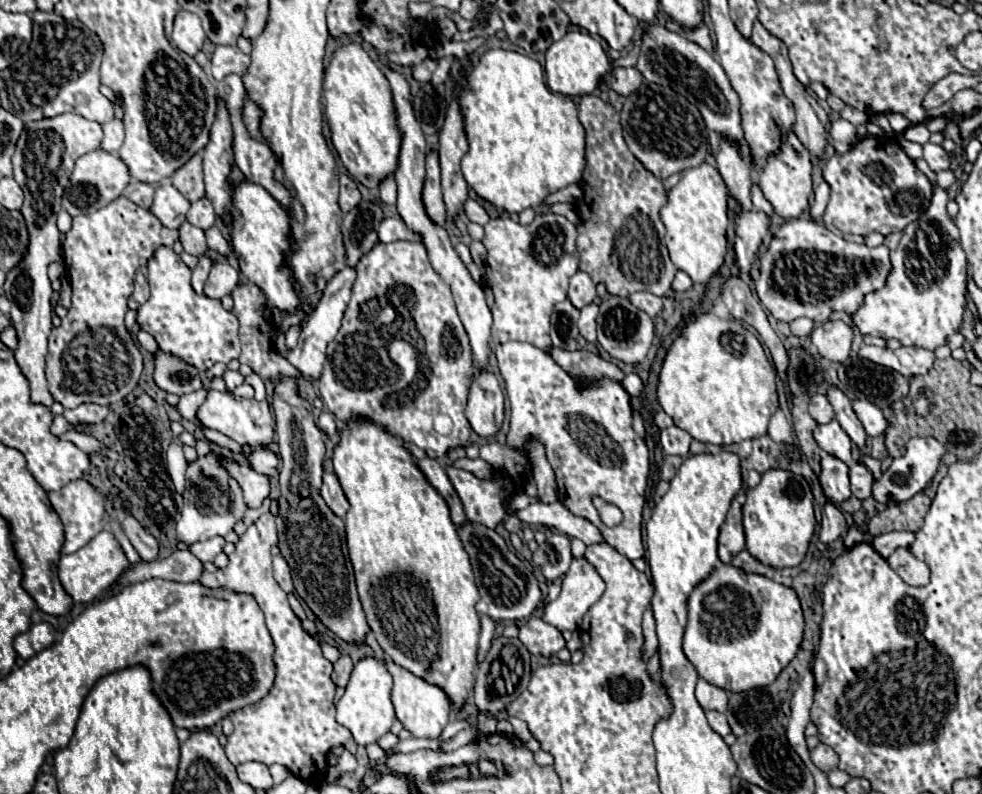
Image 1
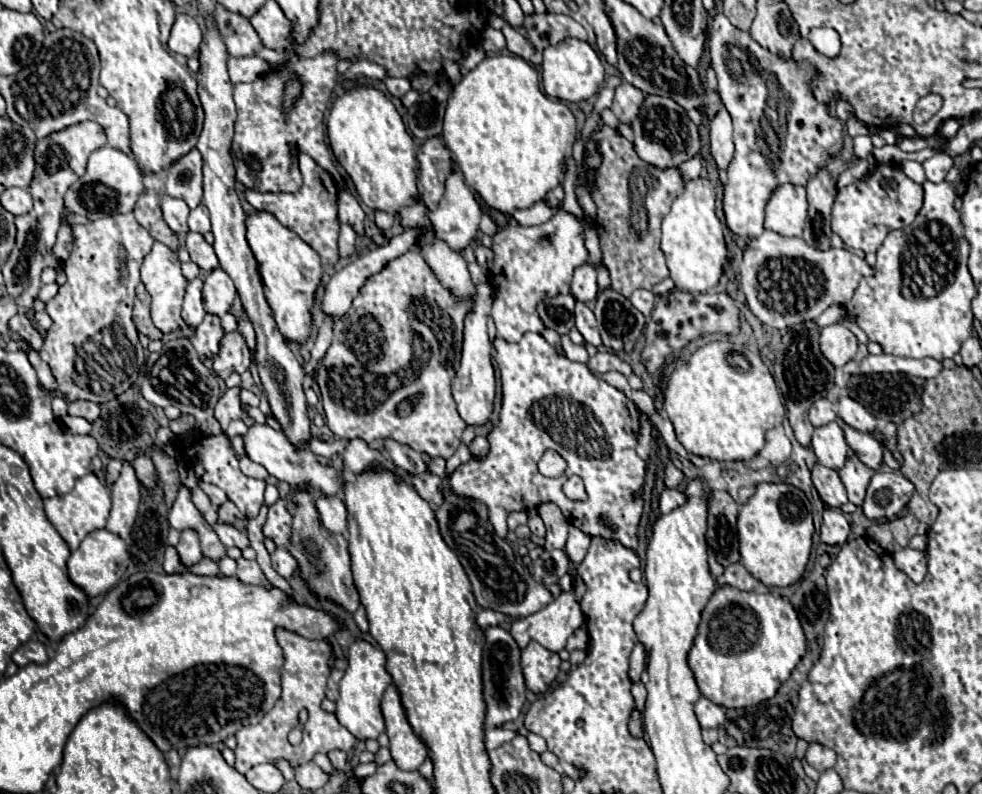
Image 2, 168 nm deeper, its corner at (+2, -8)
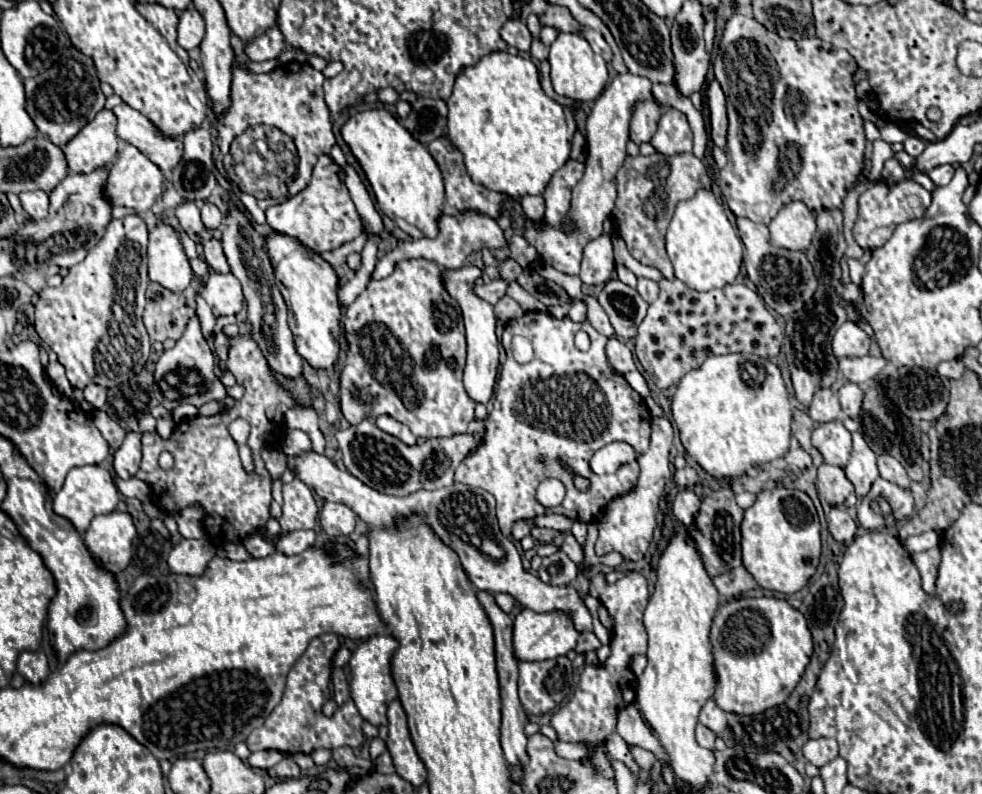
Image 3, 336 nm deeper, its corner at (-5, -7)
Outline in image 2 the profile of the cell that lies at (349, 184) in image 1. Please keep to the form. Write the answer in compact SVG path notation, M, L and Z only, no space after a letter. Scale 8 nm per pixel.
M343 224L341 234L339 234L339 256L341 258L349 258L355 252L355 240L357 240L357 234L353 232L353 228Z

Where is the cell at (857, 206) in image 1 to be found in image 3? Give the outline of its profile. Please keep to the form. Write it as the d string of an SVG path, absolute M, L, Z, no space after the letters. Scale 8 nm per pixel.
M904 179L894 185L886 185L882 181L876 181L876 183L872 183L872 187L868 187L858 197L858 219L852 229L854 239L862 249L874 251L890 239L896 225L900 225L904 221L920 219L924 215L924 211L928 209L928 205L930 205L930 193L922 185L918 185L916 181Z

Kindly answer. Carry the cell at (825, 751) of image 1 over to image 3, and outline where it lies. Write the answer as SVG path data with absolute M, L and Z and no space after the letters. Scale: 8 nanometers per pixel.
M810 739L804 747L802 747L804 757L816 765L816 767L824 767L826 763L830 763L832 759L838 757L838 743L834 739Z

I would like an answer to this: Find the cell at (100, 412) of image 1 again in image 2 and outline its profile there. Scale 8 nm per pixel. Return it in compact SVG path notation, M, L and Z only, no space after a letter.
M73 400L69 402L69 414L81 416L87 422L93 422L99 418L99 404L91 404L89 400Z

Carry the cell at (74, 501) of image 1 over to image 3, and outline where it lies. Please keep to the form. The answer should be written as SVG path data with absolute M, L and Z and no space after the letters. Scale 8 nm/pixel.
M90 465L90 467L74 467L74 471L70 471L70 475L64 481L64 487L56 493L54 497L54 513L62 515L64 519L68 519L74 529L84 535L90 521L96 515L108 515L114 513L120 501L120 493L112 481L110 471L98 467L98 465Z

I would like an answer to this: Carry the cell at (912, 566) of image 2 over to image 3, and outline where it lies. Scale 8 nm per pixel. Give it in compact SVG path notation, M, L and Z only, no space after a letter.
M928 549L922 553L912 553L912 561L920 571L922 577L922 587L926 593L934 591L934 581L936 581L936 573L938 573L938 563L940 563L940 549Z

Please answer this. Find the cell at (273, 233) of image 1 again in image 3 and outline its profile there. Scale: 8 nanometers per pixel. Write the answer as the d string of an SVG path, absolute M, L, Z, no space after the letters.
M270 231L266 235L266 249L272 261L276 277L282 281L286 291L282 291L288 307L288 323L294 335L298 353L314 367L328 369L338 359L338 335L340 335L340 305L338 305L338 275L332 265L322 259L320 253L308 249L304 243L290 235Z

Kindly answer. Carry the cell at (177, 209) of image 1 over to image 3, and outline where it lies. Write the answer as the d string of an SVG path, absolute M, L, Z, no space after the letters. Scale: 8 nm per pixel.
M186 201L186 203L178 205L176 211L174 211L174 215L176 215L178 223L182 225L182 229L184 229L190 237L198 235L198 233L204 229L204 225L202 225L202 221L200 221L200 211L198 211L198 207L196 207L192 201Z

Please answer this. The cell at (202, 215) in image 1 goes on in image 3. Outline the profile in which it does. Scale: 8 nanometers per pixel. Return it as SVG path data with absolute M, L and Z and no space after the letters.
M204 203L202 207L202 223L206 225L206 229L218 229L222 221L222 213L214 203Z

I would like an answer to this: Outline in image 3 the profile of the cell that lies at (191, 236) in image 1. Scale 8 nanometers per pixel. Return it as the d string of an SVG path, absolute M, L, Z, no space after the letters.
M208 239L202 243L204 247L204 257L206 257L206 263L218 271L218 273L230 273L230 267L228 267L228 261L226 261L226 255L222 251L222 245L218 239Z

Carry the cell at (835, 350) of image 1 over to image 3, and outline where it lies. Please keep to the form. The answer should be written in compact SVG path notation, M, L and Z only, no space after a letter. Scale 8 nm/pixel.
M846 321L832 339L832 351L836 357L862 357L868 355L870 337L852 321Z

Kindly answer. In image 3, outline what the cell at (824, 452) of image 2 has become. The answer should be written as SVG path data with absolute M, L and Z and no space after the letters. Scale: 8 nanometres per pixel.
M830 421L812 433L812 445L822 453L828 465L846 467L852 451L852 435L840 421Z

